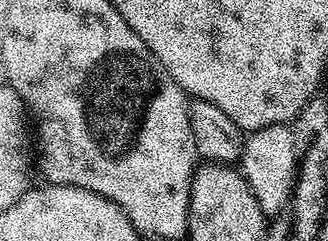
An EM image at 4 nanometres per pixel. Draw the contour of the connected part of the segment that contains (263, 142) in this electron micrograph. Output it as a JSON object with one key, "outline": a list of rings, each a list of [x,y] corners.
{"outline":[[[289,124],[260,127],[260,131],[249,134],[242,143],[240,172],[245,177],[252,195],[260,203],[260,211],[267,219],[274,219],[281,209],[285,210],[294,195],[294,178],[298,176],[298,148],[294,142],[294,130]]]}

